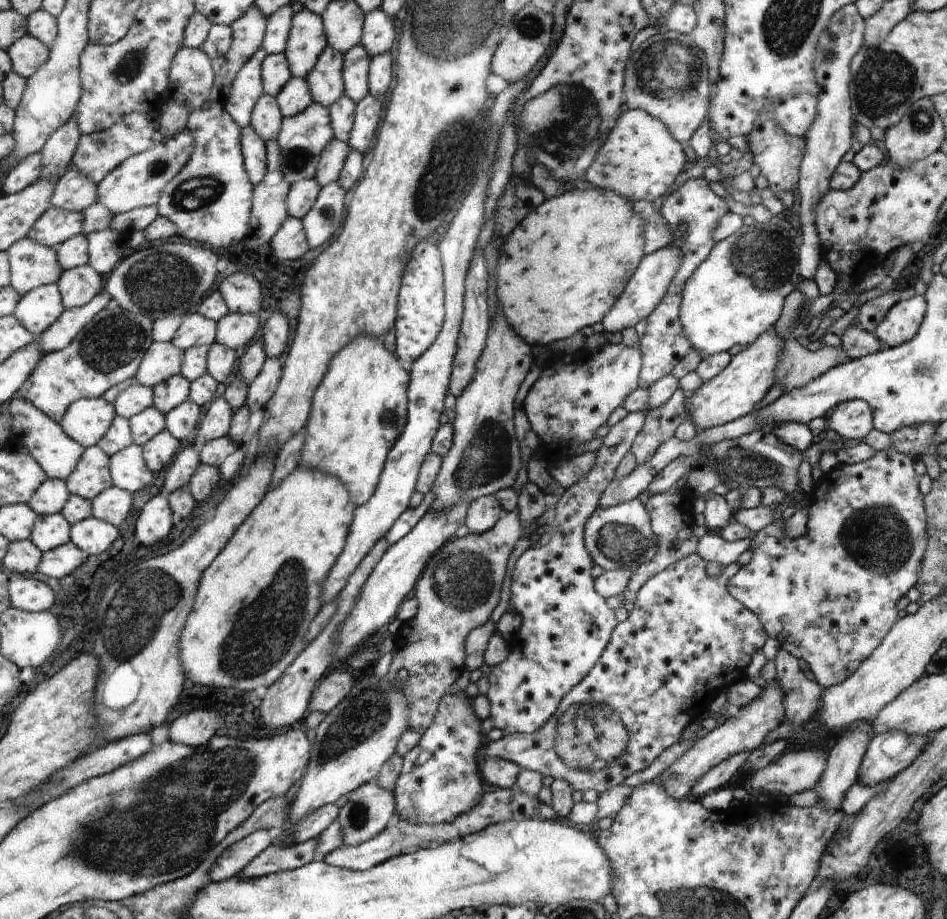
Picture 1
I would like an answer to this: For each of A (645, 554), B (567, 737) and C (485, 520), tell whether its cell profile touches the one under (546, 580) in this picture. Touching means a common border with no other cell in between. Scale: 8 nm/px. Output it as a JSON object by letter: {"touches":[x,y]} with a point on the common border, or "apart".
{"A":{"touches":[584,533]},"B":{"touches":[566,692]},"C":"apart"}

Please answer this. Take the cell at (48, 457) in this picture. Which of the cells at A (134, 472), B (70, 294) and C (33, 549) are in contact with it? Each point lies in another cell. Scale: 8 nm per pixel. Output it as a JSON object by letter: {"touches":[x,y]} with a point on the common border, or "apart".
{"A":"apart","B":"apart","C":"apart"}

